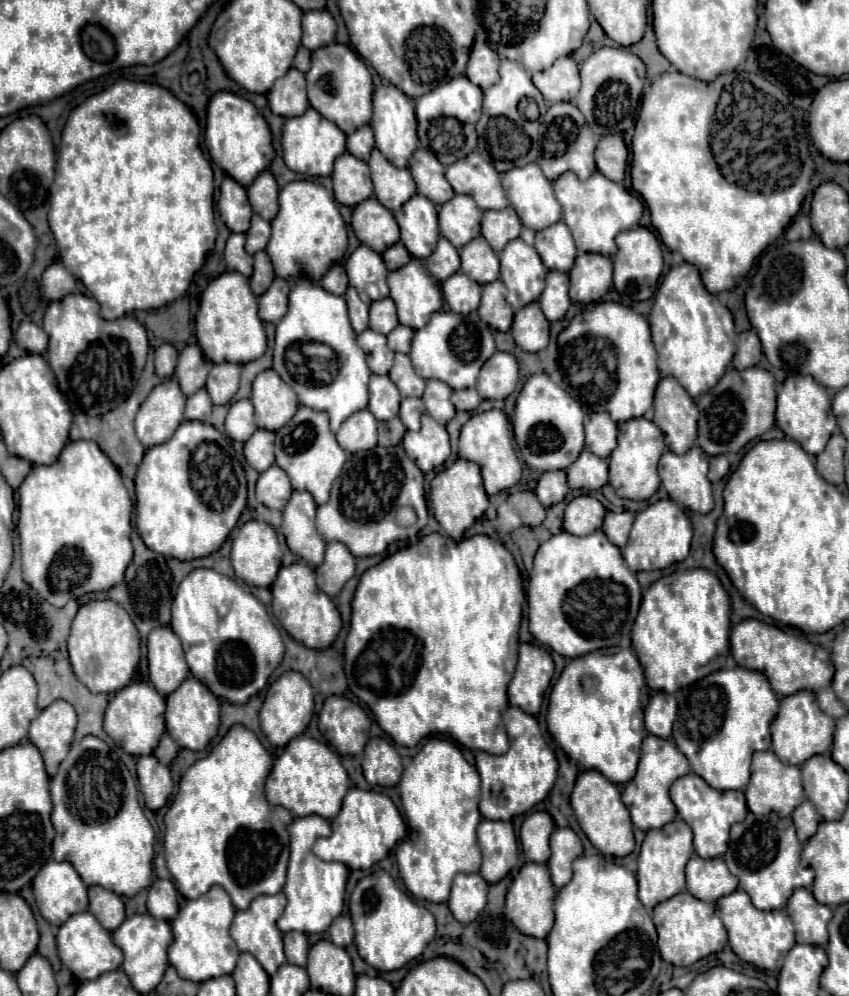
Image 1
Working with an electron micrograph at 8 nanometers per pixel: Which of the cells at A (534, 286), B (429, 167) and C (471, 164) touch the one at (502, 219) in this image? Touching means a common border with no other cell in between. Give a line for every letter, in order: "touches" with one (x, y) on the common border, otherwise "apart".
A: touches (508, 242)
B: apart
C: touches (495, 209)

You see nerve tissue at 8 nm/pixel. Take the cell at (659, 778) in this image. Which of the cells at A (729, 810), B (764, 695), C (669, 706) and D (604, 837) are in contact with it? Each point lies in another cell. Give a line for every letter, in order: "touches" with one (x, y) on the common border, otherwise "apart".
A: touches (669, 793)
B: touches (682, 753)
C: touches (658, 736)
D: touches (626, 808)

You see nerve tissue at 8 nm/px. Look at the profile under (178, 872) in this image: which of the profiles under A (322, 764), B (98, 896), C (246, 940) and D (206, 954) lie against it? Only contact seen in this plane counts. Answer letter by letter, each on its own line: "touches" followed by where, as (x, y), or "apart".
A: touches (265, 792)
B: apart
C: touches (258, 896)
D: touches (225, 892)

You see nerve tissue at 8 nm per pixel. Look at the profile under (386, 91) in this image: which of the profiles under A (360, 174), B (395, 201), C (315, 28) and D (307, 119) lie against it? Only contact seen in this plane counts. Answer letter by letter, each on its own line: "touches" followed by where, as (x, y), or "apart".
A: apart
B: touches (389, 159)
C: apart
D: apart

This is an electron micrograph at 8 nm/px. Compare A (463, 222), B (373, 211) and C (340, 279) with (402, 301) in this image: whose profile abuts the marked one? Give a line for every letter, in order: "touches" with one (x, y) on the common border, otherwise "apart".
A: apart
B: apart
C: apart

